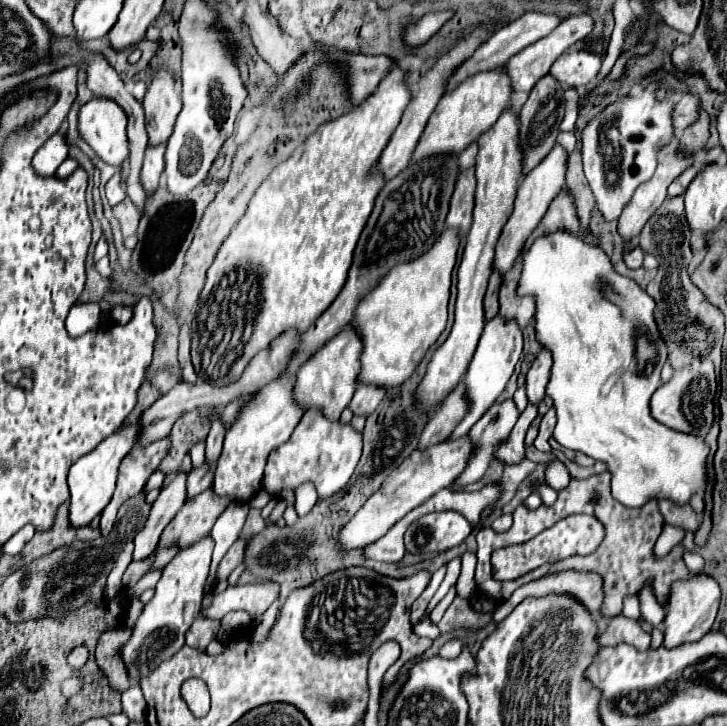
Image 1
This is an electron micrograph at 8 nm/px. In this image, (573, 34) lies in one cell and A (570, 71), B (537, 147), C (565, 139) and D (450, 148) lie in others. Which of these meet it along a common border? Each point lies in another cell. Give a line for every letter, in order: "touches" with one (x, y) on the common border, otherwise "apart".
A: touches (558, 57)
B: touches (538, 79)
C: apart
D: touches (508, 77)

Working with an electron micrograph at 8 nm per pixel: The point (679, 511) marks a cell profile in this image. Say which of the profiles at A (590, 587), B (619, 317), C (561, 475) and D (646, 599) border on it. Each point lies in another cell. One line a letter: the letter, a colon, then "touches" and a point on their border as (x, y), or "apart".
A: apart
B: touches (673, 500)
C: apart
D: apart

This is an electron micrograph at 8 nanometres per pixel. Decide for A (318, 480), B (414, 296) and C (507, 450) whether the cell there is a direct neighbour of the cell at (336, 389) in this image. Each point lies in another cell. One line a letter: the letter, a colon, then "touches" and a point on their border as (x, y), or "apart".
A: touches (322, 414)
B: touches (360, 351)
C: apart

